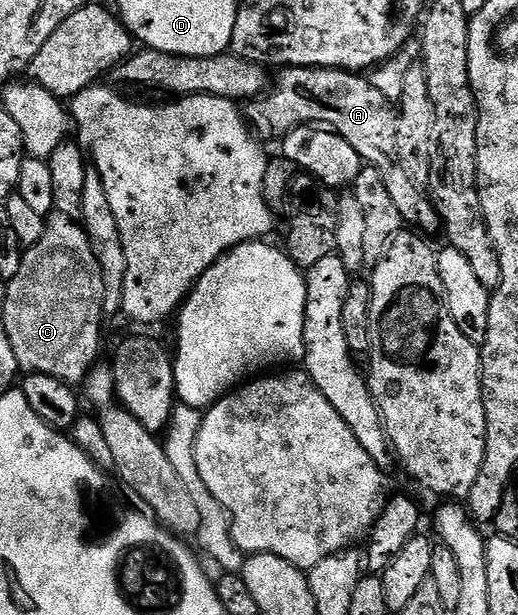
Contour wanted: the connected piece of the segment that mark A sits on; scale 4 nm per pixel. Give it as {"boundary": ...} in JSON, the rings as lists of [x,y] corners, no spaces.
{"boundary":[[[283,68],[278,77],[278,82],[273,82],[272,88],[265,95],[249,102],[245,106],[244,116],[253,132],[259,138],[274,136],[281,139],[301,125],[317,125],[329,127],[333,132],[340,134],[362,157],[363,162],[369,168],[380,171],[384,175],[384,187],[388,187],[388,195],[392,195],[396,208],[400,210],[403,222],[411,230],[419,234],[439,232],[442,229],[442,220],[438,218],[438,212],[434,209],[434,202],[404,171],[404,167],[398,162],[398,148],[396,147],[396,123],[398,115],[395,106],[373,85],[365,81],[365,76],[345,69],[291,69]]]}

